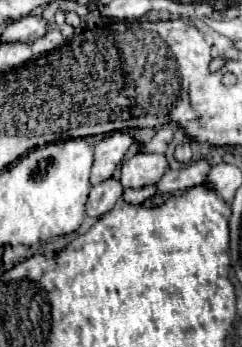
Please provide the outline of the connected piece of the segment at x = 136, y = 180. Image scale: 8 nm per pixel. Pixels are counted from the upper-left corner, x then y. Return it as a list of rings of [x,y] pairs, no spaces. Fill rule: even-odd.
[[[138,152],[122,164],[122,186],[124,188],[144,188],[156,184],[168,168],[168,158],[164,154],[144,154]]]

